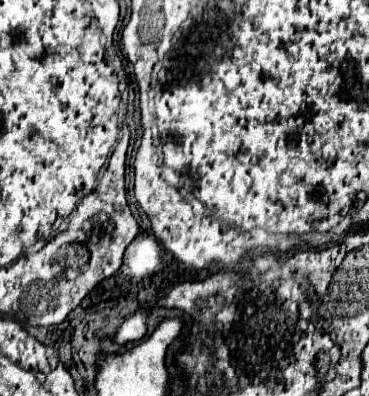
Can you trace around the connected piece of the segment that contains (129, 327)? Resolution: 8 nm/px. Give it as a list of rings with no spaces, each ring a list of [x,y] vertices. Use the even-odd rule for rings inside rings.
[[[138,311],[130,319],[122,323],[122,327],[116,333],[116,343],[126,343],[126,341],[136,341],[146,333],[146,315],[144,311]]]

